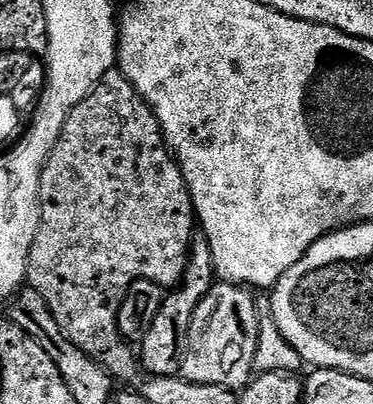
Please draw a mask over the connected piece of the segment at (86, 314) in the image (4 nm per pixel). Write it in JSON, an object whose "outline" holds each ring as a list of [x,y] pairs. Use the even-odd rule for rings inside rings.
{"outline":[[[112,70],[105,73],[101,82],[89,93],[77,107],[69,114],[53,150],[43,167],[41,182],[39,183],[39,229],[33,238],[33,246],[29,250],[29,262],[27,263],[26,283],[41,298],[45,298],[45,306],[57,318],[57,326],[89,358],[93,358],[103,367],[108,374],[116,381],[135,380],[141,376],[141,360],[130,343],[123,339],[119,333],[119,311],[121,302],[127,296],[131,285],[138,280],[148,278],[160,278],[159,276],[171,276],[178,273],[187,265],[187,254],[191,250],[191,242],[197,236],[197,221],[195,219],[195,207],[191,201],[191,195],[187,189],[187,183],[183,177],[183,171],[179,169],[179,162],[175,159],[170,148],[167,147],[167,141],[163,139],[163,131],[153,114],[153,110],[143,101],[141,94],[125,78],[125,74],[118,70]]]}

